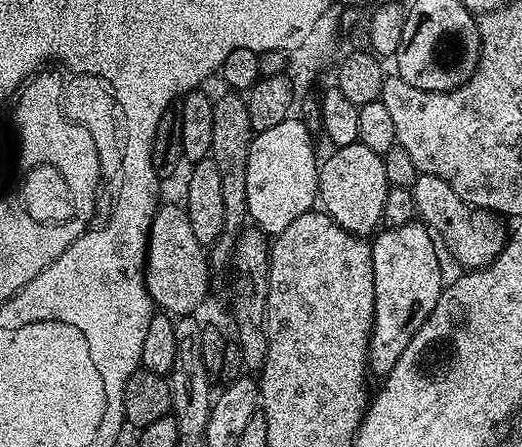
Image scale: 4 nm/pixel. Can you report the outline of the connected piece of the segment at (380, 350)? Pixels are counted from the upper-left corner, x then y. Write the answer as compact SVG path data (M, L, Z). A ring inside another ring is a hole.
M422 222L387 227L380 230L374 239L375 243L372 242L370 248L375 324L371 327L371 340L367 346L367 365L372 376L385 377L393 365L397 365L397 357L405 353L405 345L413 341L417 329L421 329L429 313L433 313L433 305L437 305L437 297L441 297L443 292L445 278L439 255L435 252L436 240Z

